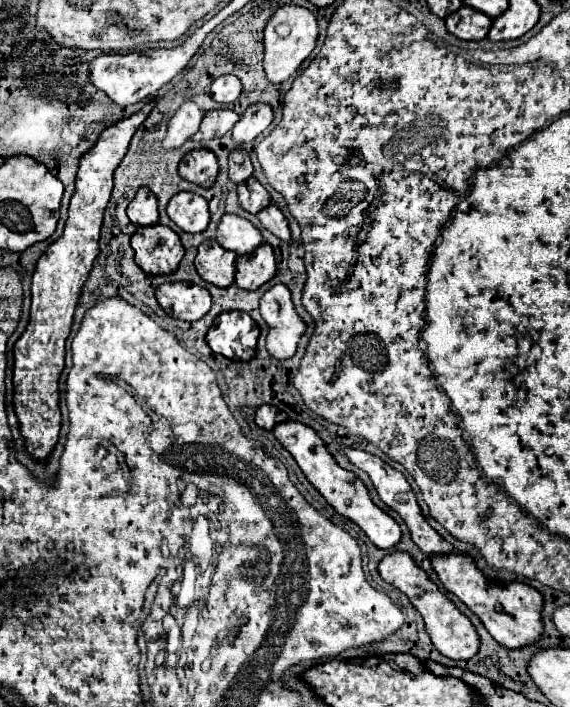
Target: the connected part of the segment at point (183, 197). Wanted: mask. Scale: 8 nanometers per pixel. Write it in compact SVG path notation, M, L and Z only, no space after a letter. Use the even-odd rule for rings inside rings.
M179 192L167 204L169 218L185 232L199 234L209 224L207 200L193 192Z

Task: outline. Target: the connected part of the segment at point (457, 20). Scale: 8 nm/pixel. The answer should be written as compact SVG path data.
M461 6L457 12L445 18L447 30L461 40L483 40L487 30L491 28L491 18L473 10L469 6Z

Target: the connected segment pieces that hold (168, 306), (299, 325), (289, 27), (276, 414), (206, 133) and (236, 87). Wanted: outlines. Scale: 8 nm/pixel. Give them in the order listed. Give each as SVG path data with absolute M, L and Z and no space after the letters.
M171 282L155 290L159 306L177 320L195 322L211 310L211 294L205 288L189 282Z
M275 284L261 298L261 316L269 326L267 352L277 360L287 360L295 354L297 342L305 332L305 324L295 312L291 292L285 284Z
M285 4L275 10L275 14L269 18L265 30L263 30L263 42L265 42L265 74L273 84L285 82L301 62L313 52L315 42L317 42L317 18L311 10L295 6L295 4Z
M259 406L257 412L255 412L255 424L259 428L265 428L265 430L273 430L273 426L281 420L281 410L277 410L275 406Z
M211 110L211 112L205 114L201 128L193 136L193 140L201 142L201 140L219 138L219 136L227 134L235 126L237 120L239 120L239 114L233 112L233 110Z
M219 76L211 84L211 98L215 102L221 102L221 104L235 102L239 94L241 94L241 82L237 76Z

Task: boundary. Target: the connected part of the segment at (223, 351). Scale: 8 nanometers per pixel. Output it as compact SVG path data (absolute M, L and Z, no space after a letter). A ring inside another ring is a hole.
M239 310L221 312L207 332L213 352L229 360L251 360L255 356L259 328L255 320Z

